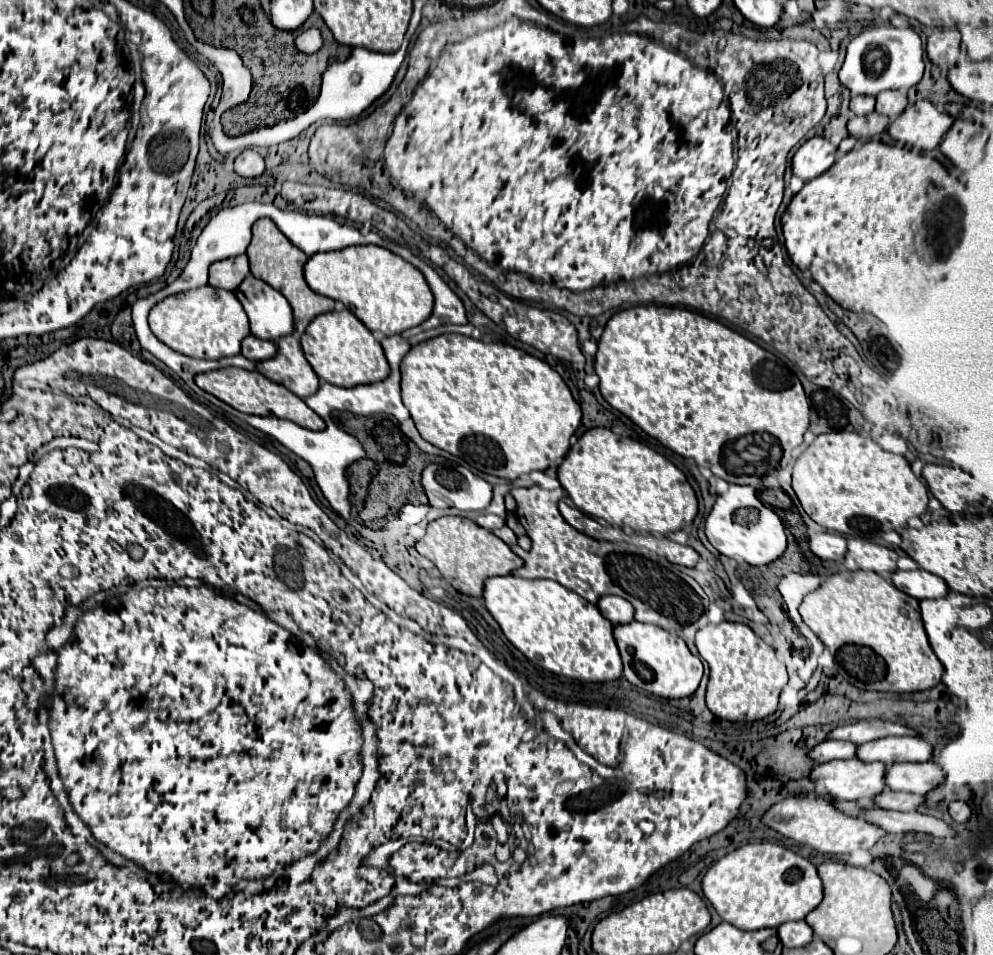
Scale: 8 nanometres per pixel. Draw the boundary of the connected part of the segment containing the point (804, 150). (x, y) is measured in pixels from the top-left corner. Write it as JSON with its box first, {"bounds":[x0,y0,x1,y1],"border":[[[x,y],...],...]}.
{"bounds":[793,136,837,180],"border":[[[815,136],[807,140],[793,156],[793,174],[807,180],[813,180],[825,174],[837,160],[837,144],[827,138]]]}

